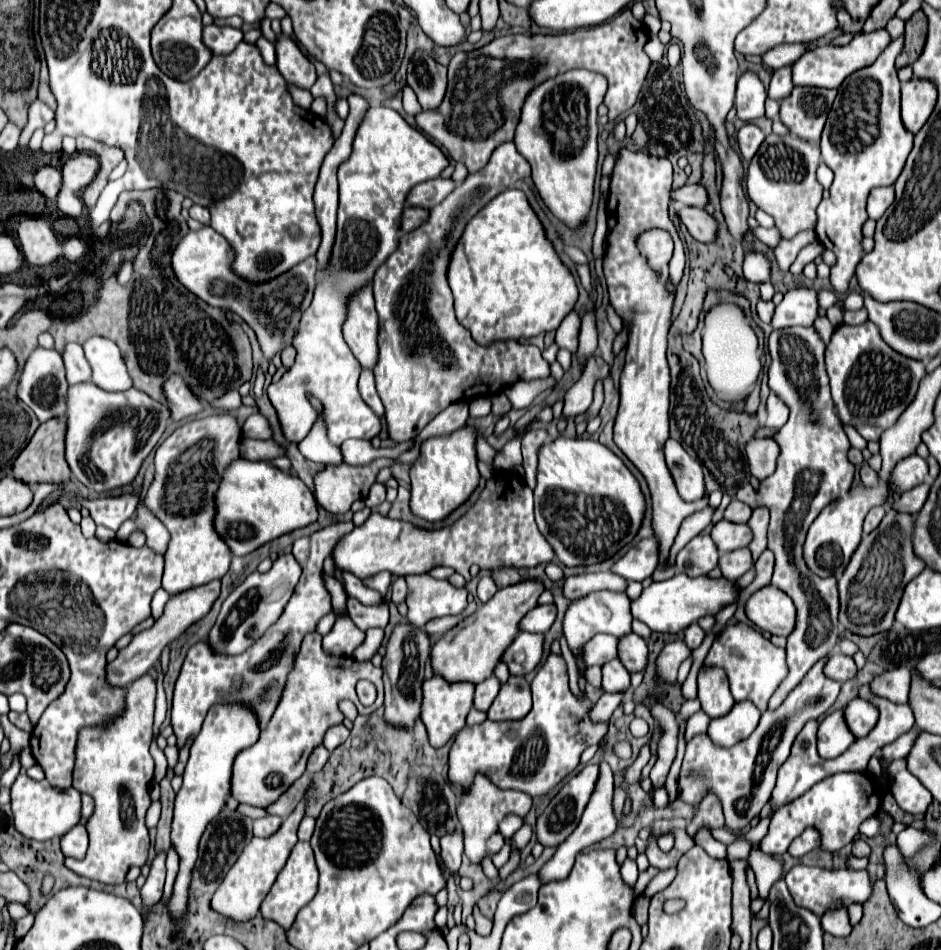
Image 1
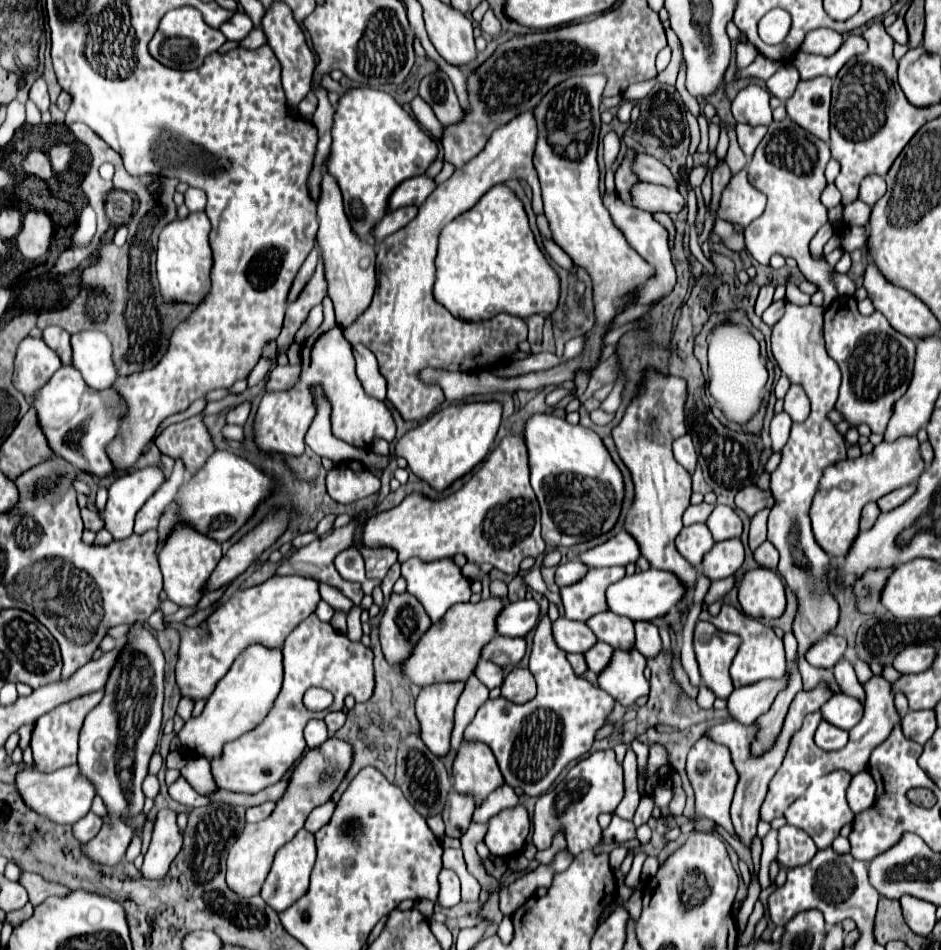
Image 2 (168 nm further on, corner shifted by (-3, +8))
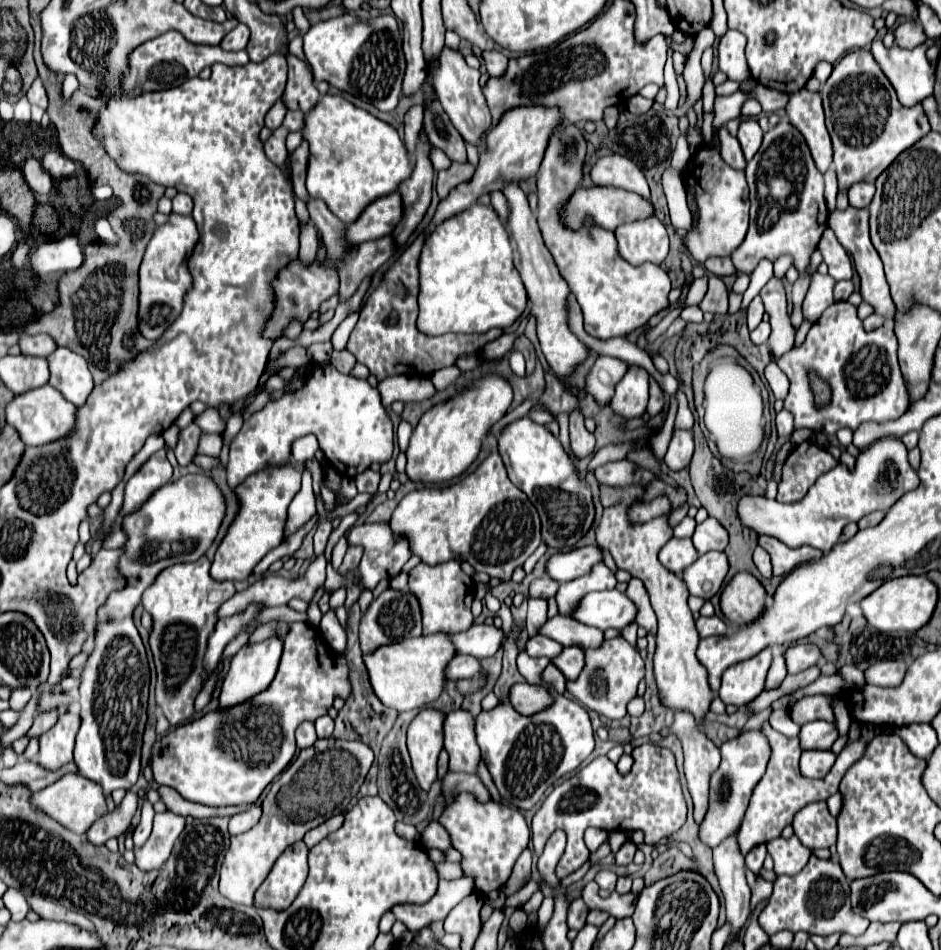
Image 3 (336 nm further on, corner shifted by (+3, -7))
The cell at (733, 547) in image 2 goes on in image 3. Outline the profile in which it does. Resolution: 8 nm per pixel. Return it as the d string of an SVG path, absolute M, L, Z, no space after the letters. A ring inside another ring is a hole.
M709 551L691 563L685 573L681 573L681 579L685 581L689 595L711 599L721 589L727 571L727 555L721 551Z

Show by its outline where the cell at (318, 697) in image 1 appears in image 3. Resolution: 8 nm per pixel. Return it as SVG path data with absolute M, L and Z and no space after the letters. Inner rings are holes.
M293 623L289 629L289 635L285 635L285 649L279 663L279 671L271 685L261 691L261 695L253 695L253 699L247 699L245 703L239 703L237 707L225 707L225 709L213 709L205 713L203 717L189 721L185 725L175 727L167 735L159 737L151 747L151 769L153 777L159 785L173 787L177 793L181 793L185 799L221 807L221 805L249 805L259 799L263 789L289 765L293 759L297 747L295 747L295 729L303 721L315 721L321 715L327 715L327 709L333 705L335 697L347 699L351 693L349 685L349 669L347 661L341 655L327 657L327 663L319 663L317 653L317 637L309 635L311 627L307 623ZM273 713L277 713L277 725L273 727ZM273 733L279 733L279 739ZM253 763L253 765L249 765Z

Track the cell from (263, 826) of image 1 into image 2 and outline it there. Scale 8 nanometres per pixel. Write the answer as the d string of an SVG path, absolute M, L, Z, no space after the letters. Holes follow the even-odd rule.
M265 802L265 804L261 804L261 806L247 808L247 822L259 822L259 820L265 820L267 816L271 816L273 810L275 810L275 804L273 804L273 802Z

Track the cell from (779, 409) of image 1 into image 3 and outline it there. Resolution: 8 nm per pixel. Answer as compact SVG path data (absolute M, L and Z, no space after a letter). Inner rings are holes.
M769 363L765 367L765 379L775 395L775 399L785 399L787 391L789 391L789 379L787 375L777 367L777 363Z

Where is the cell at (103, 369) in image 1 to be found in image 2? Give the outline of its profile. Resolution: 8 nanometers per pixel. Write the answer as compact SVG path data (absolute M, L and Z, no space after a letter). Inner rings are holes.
M79 332L71 336L73 366L83 374L91 388L111 388L119 374L115 374L113 346L105 332Z

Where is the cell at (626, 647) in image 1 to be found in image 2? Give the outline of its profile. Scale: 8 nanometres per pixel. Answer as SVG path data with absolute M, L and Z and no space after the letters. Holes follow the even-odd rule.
M603 612L587 620L587 626L597 634L601 642L611 644L613 648L623 648L625 652L631 652L635 648L635 628L633 620L627 620L625 616L615 616L613 612Z

